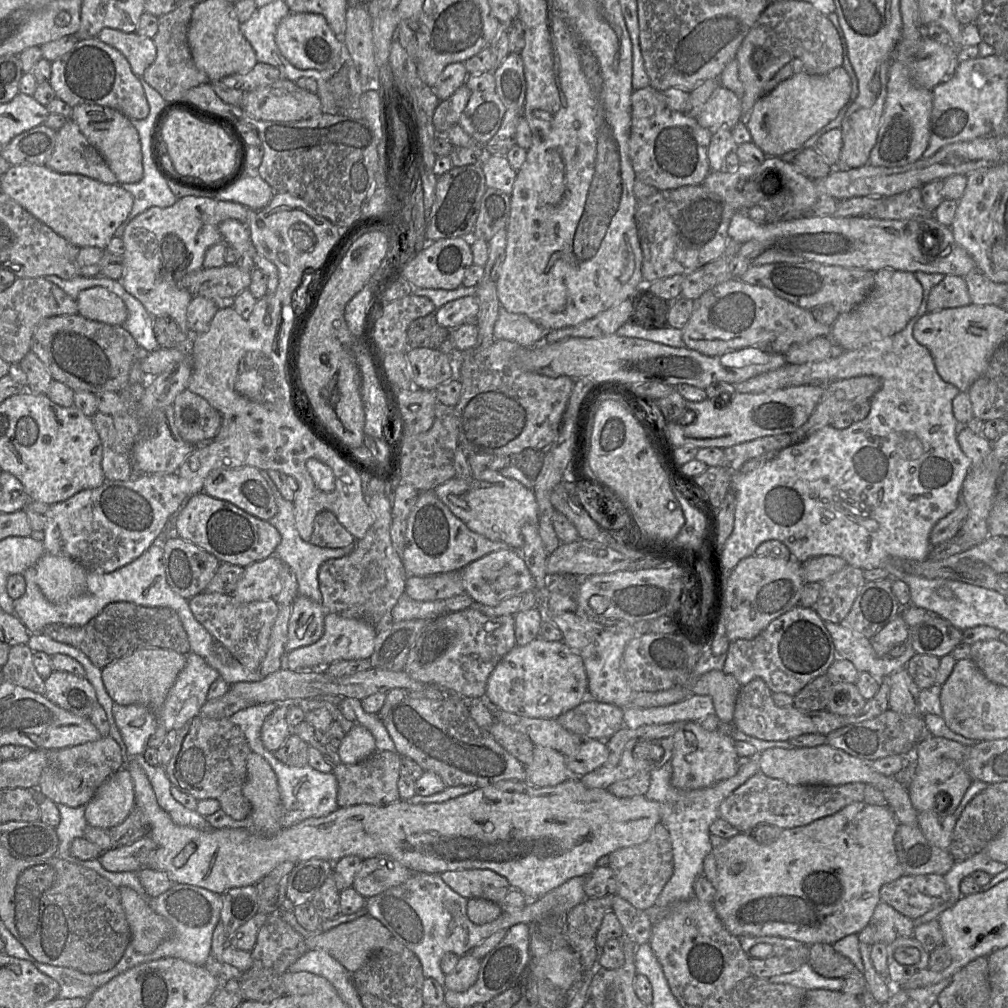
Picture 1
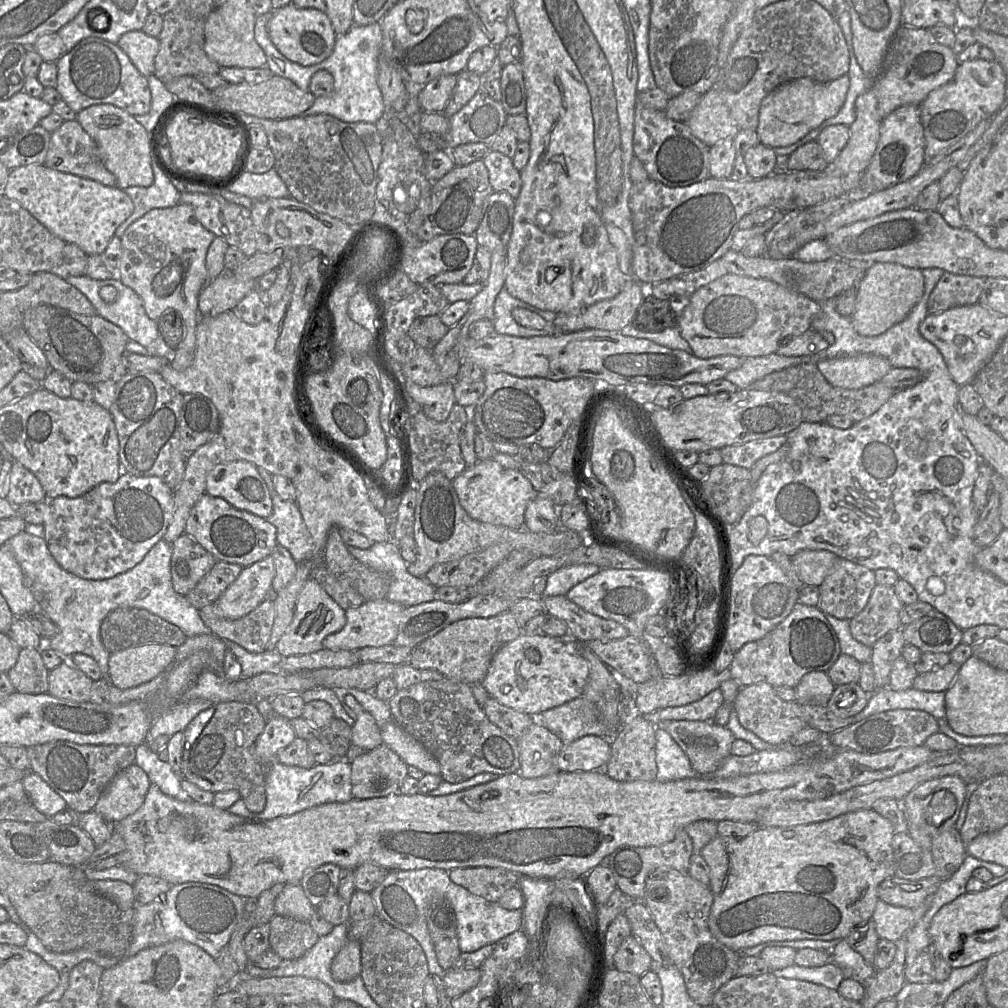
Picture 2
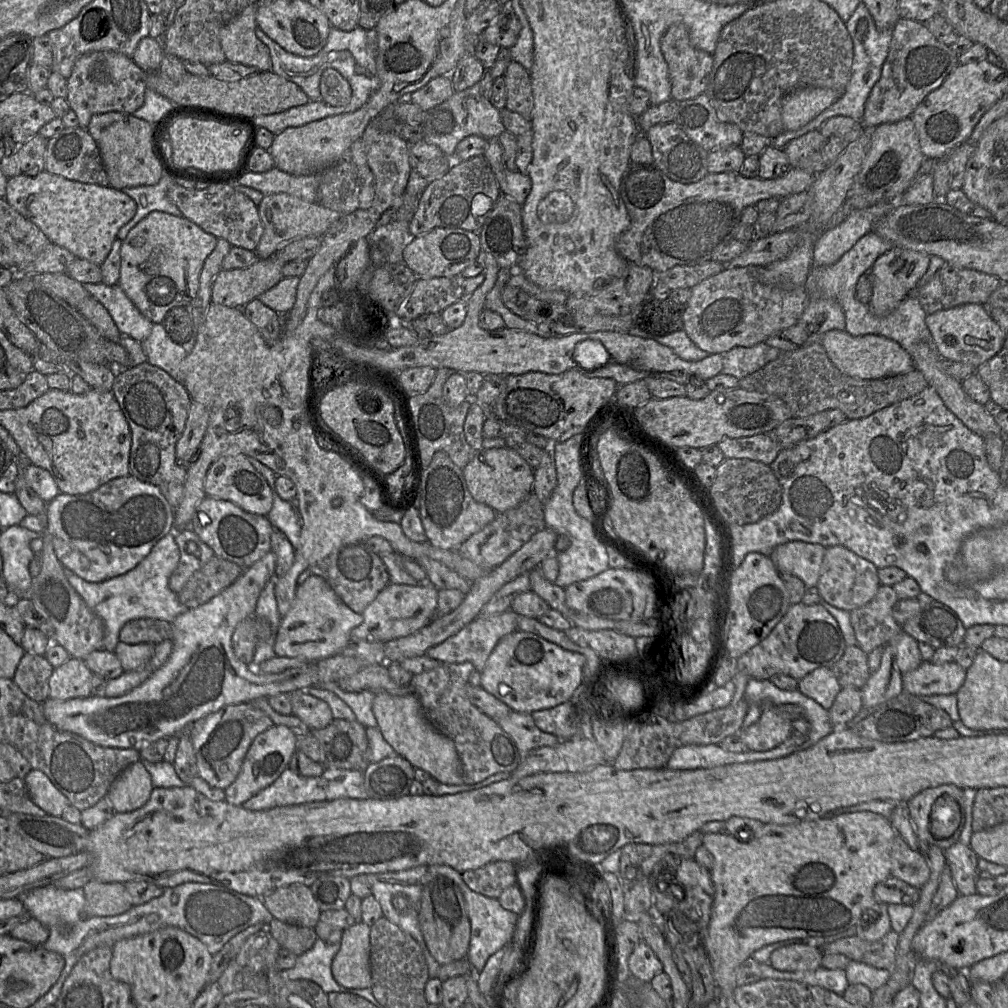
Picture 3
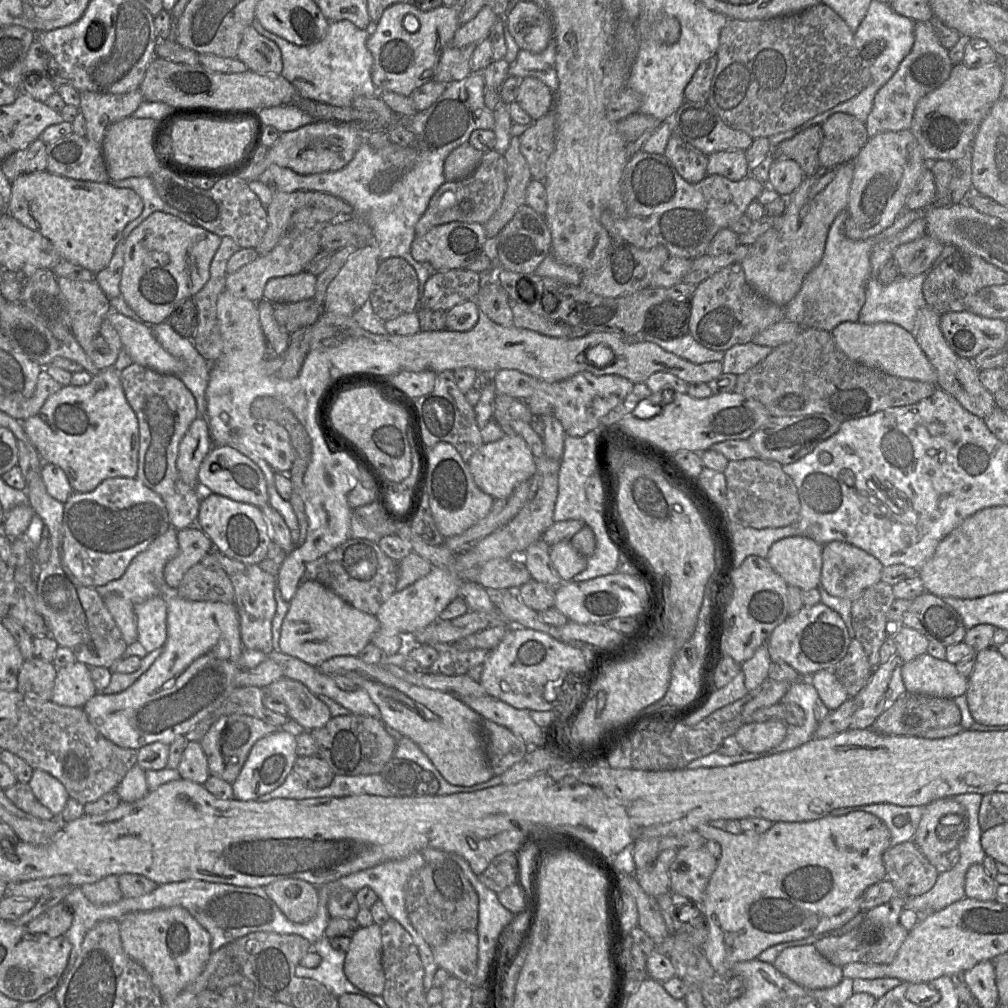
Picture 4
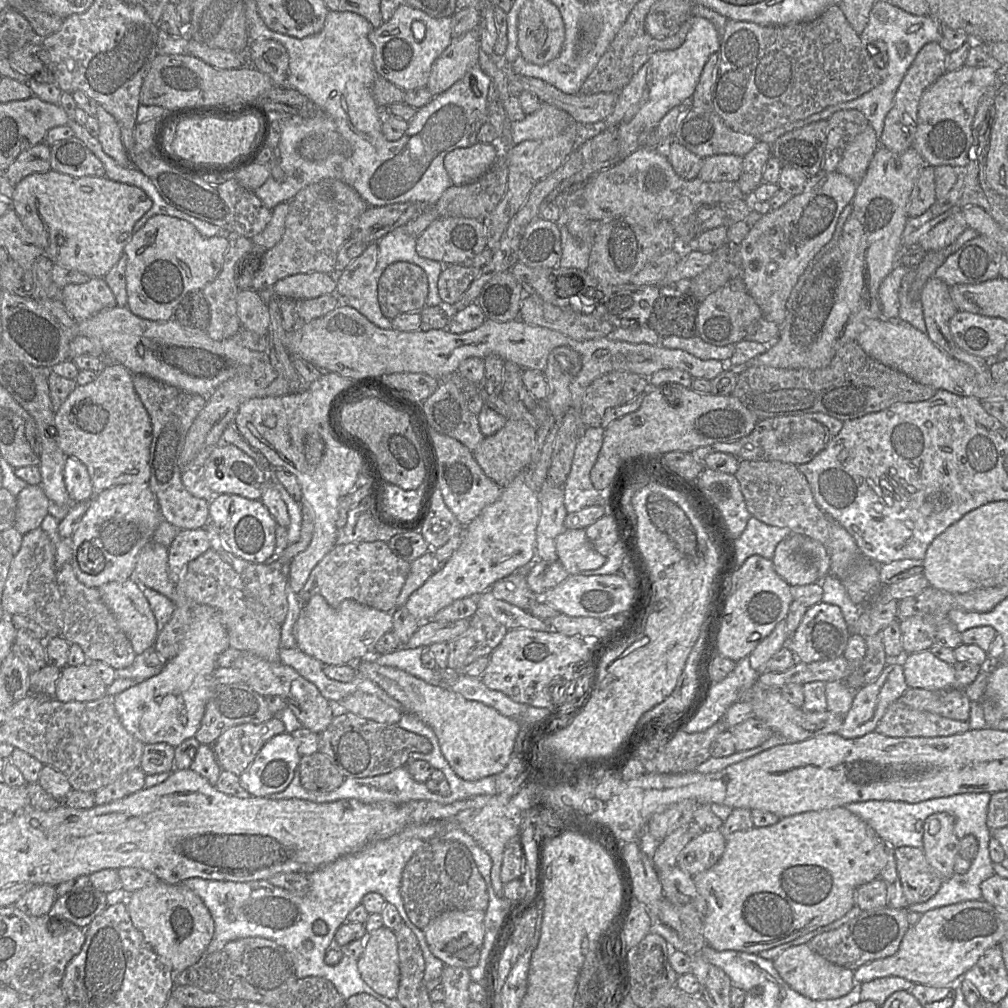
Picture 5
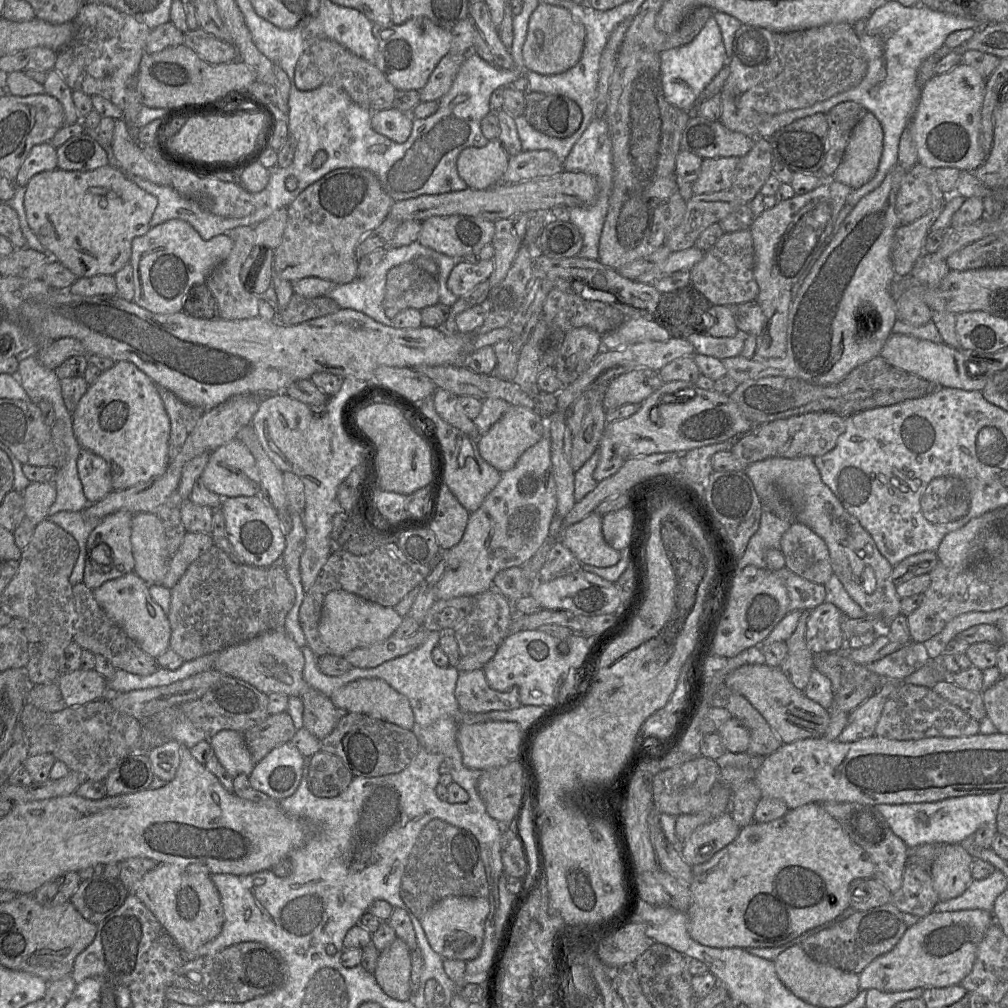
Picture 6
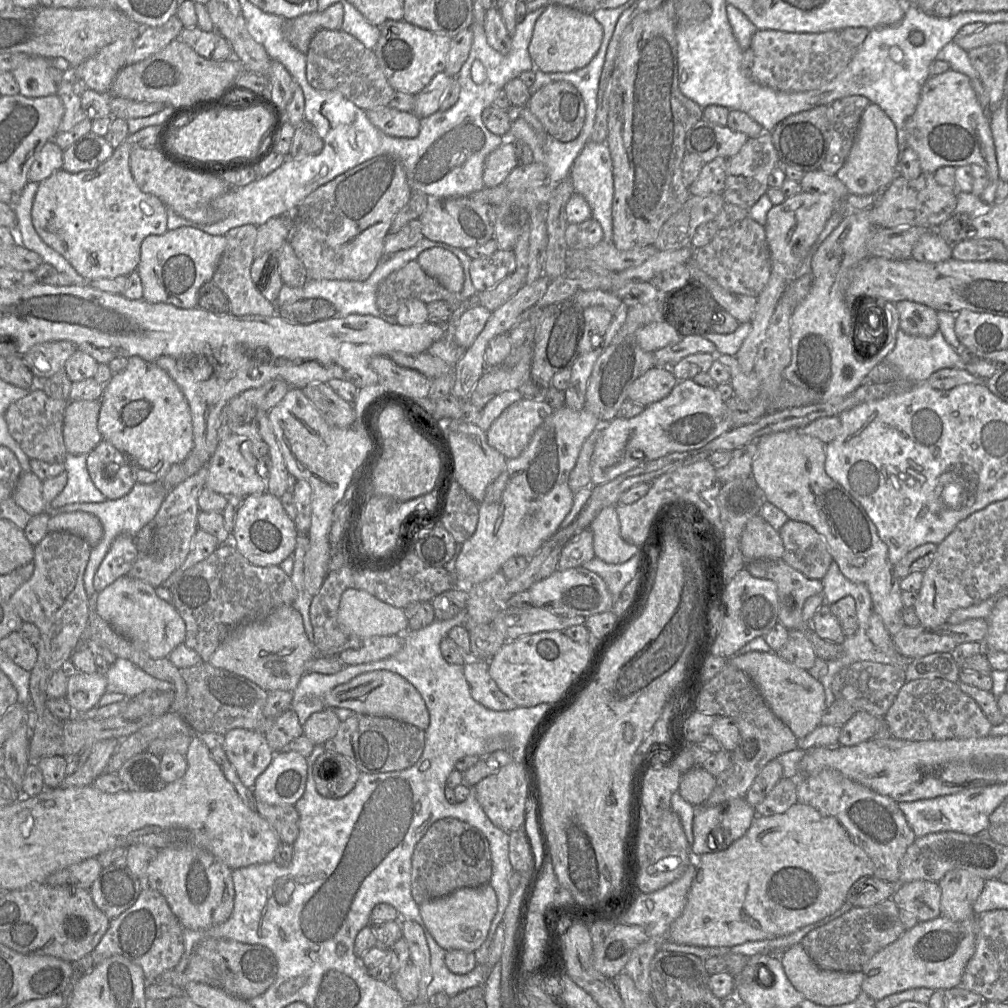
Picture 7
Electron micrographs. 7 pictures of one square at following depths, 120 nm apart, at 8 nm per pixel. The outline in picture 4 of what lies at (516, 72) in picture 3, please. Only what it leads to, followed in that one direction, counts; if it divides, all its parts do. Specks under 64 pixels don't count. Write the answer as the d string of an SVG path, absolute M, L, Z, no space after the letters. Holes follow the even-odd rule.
M525 77L521 79L515 101L532 121L536 121L552 109L553 96L553 92L540 80Z

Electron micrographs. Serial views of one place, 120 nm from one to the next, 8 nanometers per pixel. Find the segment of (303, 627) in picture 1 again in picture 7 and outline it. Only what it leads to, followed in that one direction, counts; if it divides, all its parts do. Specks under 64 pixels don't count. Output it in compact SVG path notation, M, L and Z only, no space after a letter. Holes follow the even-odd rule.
M366 591L343 592L337 622L348 637L392 636L408 631L403 609L391 606Z

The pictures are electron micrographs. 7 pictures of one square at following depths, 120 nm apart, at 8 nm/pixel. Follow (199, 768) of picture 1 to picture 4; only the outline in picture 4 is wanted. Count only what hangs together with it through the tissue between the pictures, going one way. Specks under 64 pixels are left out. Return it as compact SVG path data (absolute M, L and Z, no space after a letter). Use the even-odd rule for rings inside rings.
M231 714L220 717L199 742L207 757L210 775L230 784L234 783L253 745L278 729L280 728L275 725L248 715Z

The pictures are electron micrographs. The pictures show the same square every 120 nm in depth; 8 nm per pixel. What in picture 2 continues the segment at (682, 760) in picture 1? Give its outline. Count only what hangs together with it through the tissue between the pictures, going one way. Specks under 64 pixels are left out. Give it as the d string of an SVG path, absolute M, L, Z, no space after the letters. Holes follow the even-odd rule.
M668 720L657 727L672 736L699 776L712 773L731 754L735 739L727 726L713 721Z

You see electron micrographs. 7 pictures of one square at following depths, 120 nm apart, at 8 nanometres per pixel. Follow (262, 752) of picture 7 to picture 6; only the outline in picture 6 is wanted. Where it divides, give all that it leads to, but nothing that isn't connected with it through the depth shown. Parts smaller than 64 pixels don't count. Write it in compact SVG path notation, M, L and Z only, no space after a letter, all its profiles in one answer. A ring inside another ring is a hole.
M224 729L208 739L222 766L232 776L239 774L249 776L256 763L246 745L242 732Z

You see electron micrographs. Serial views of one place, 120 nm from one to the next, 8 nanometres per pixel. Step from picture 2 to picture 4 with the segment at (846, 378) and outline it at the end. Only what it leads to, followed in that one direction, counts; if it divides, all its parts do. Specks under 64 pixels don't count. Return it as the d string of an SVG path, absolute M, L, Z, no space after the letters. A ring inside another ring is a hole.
M843 322L831 330L838 348L851 360L877 368L891 376L936 385L937 374L913 333L892 323Z

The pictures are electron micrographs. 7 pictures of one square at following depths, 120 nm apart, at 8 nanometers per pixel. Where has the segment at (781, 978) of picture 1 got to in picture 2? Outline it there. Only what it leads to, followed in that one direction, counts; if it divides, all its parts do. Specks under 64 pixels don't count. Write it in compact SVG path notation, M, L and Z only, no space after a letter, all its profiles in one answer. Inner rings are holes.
M834 962L817 967L804 967L793 964L779 970L772 970L771 974L780 978L811 982L832 990L837 990L845 978L843 970Z

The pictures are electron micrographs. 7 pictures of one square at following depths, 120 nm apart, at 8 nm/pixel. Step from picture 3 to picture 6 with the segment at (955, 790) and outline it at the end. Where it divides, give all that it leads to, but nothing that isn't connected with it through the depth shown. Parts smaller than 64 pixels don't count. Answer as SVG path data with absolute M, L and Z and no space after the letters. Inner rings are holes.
M961 843L945 844L929 869L939 900L946 901L963 894L971 881L974 858Z

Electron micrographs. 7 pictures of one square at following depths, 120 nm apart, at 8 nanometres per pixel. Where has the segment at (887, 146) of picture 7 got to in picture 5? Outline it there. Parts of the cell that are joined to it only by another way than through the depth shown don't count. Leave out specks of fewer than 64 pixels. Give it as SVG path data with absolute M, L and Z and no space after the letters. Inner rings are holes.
M868 124L866 129L847 145L836 171L858 183L865 175L868 165L879 146L876 132Z

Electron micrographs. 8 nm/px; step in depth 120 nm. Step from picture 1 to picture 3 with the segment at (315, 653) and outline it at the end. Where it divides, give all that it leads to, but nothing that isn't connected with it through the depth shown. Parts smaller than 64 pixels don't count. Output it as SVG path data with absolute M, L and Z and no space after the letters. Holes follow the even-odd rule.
M429 582L415 586L389 583L363 611L363 622L351 631L351 642L386 643L414 634L436 616L438 592Z

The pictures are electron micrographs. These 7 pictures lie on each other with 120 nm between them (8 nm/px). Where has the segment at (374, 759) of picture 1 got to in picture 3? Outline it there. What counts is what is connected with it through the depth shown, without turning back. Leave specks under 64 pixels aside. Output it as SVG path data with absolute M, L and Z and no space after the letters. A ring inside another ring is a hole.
M401 756L370 763L363 771L364 787L369 798L395 799L409 794L415 768Z

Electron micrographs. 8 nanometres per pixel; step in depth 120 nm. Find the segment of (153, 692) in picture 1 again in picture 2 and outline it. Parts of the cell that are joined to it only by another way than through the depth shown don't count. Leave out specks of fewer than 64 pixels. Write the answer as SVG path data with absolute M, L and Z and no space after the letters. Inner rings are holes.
M145 644L115 652L108 661L108 681L119 689L139 686L161 674L175 654L176 648L162 644Z

